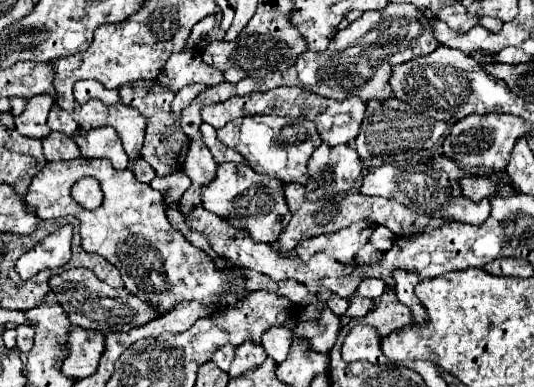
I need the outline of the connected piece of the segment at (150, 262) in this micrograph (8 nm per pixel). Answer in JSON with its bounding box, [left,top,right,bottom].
[26,159,244,313]

